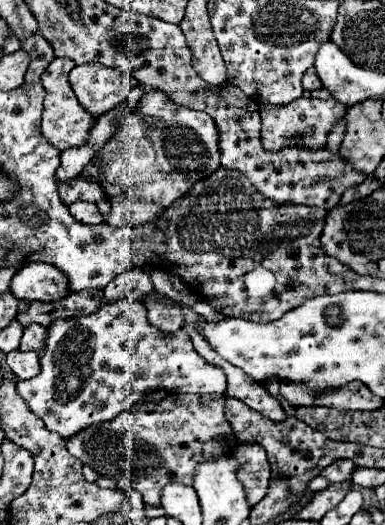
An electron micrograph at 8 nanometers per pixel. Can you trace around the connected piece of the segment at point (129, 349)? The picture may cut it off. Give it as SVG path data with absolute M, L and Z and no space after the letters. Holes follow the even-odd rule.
M138 301L106 303L88 317L58 319L48 329L46 349L40 357L42 373L30 381L18 381L18 393L24 397L28 407L40 415L48 431L62 435L64 439L74 437L90 425L112 421L118 413L128 409L128 401L138 401L144 393L166 389L170 393L226 393L224 371L204 371L206 361L202 357L176 357L176 333L162 333L152 327L146 319L146 307ZM166 365L184 365L180 371L164 371Z

